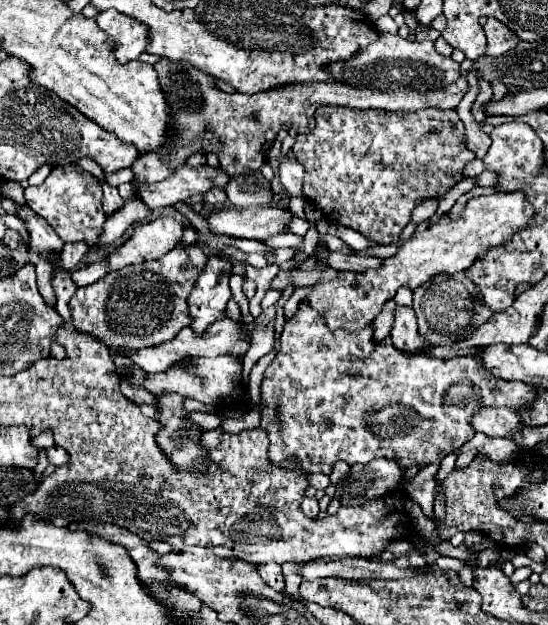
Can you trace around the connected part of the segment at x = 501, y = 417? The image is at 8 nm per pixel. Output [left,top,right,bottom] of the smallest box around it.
[473,407,523,439]

